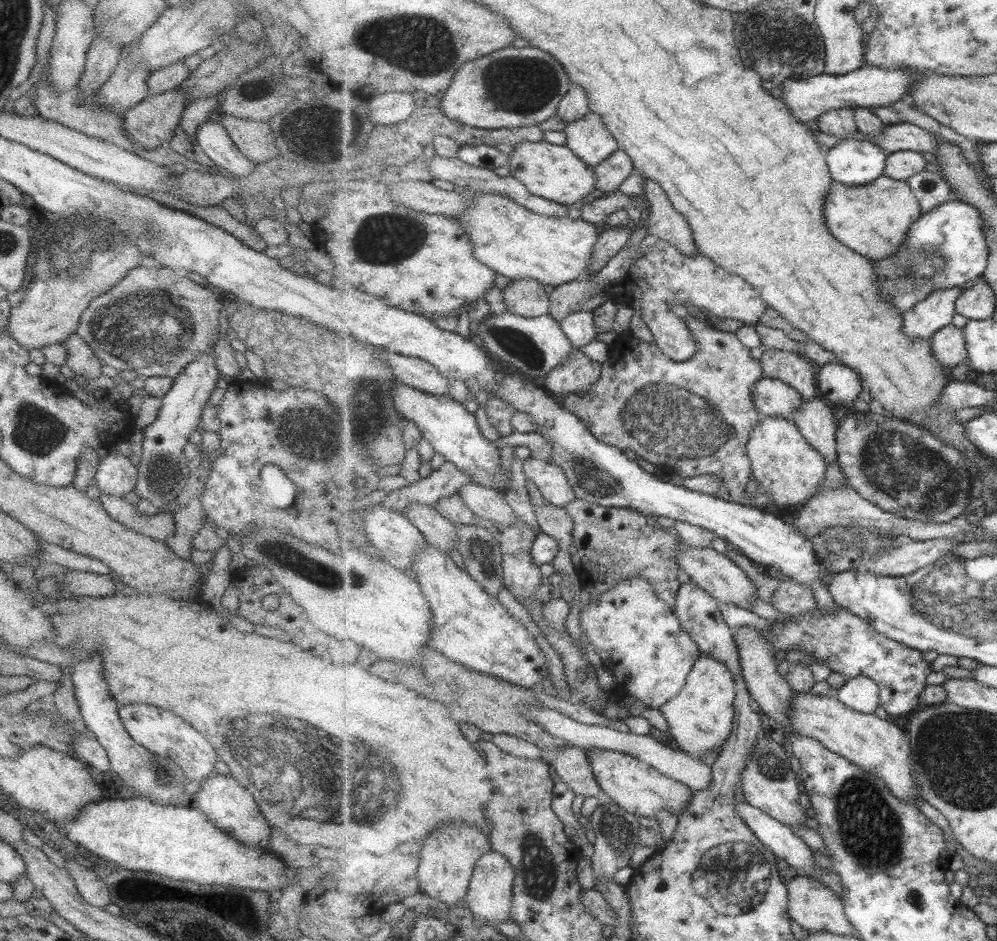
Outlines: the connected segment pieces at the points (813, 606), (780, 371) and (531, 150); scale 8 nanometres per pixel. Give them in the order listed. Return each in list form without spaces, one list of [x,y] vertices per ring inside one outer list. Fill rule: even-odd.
[[[793,579],[779,583],[779,587],[772,595],[771,604],[787,616],[799,616],[810,610],[818,610],[812,586],[795,582]]]
[[[763,346],[763,353],[759,361],[764,367],[765,377],[776,378],[789,383],[789,386],[801,394],[803,400],[813,400],[813,398],[820,396],[818,387],[819,367],[801,352],[783,351]]]
[[[523,142],[510,154],[510,172],[535,196],[567,205],[576,205],[596,189],[596,171],[584,159],[579,158],[567,145],[549,142]]]

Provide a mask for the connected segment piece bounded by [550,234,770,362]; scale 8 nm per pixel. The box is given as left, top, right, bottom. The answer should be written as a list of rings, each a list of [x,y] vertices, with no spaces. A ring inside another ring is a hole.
[[[648,234],[639,244],[625,246],[593,277],[556,287],[550,294],[550,315],[561,322],[570,314],[581,311],[579,308],[587,300],[601,292],[607,300],[615,299],[619,304],[625,304],[640,312],[658,347],[677,362],[693,358],[699,352],[699,344],[693,338],[685,320],[675,318],[671,304],[682,305],[683,302],[690,302],[699,309],[719,317],[739,320],[745,325],[759,323],[761,316],[770,306],[756,287],[751,286],[742,276],[716,267],[713,260],[703,254],[699,253],[695,257],[683,255],[675,245],[652,234]]]

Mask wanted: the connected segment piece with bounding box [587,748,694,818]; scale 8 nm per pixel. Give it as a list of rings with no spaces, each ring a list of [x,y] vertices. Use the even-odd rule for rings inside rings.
[[[593,749],[587,750],[588,757],[595,773],[595,778],[607,793],[620,807],[627,809],[637,816],[656,818],[660,810],[677,811],[679,814],[691,802],[694,792],[683,782],[669,778],[648,762],[614,750]]]

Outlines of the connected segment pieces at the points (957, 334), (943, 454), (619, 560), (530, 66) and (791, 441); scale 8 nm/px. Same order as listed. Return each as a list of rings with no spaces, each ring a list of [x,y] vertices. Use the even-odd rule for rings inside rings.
[[[949,325],[938,330],[930,339],[932,353],[936,359],[947,368],[957,366],[968,357],[966,336],[963,328]]]
[[[870,412],[849,414],[837,430],[839,464],[863,498],[895,516],[925,523],[949,523],[963,515],[973,494],[969,460],[923,425]]]
[[[578,497],[566,509],[575,519],[576,553],[568,558],[568,563],[581,577],[583,590],[591,597],[600,597],[622,580],[643,577],[649,579],[659,598],[674,610],[678,590],[682,587],[679,582],[682,566],[678,559],[681,541],[675,531],[657,524],[649,526],[647,517],[634,513],[632,509],[605,507]]]
[[[505,48],[484,58],[469,62],[459,69],[452,85],[441,100],[440,110],[455,122],[477,128],[495,130],[535,126],[556,116],[560,102],[571,90],[572,79],[568,71],[551,54],[539,48]]]
[[[767,418],[759,422],[748,442],[748,456],[758,487],[770,494],[774,505],[805,504],[818,493],[818,484],[825,480],[828,464],[823,454],[801,435],[793,420],[787,418]]]

